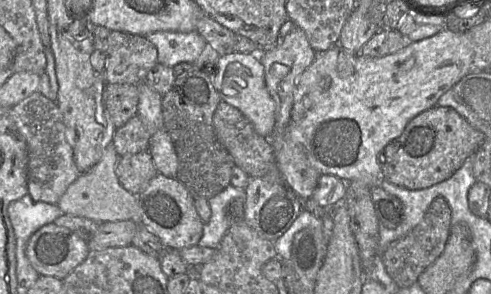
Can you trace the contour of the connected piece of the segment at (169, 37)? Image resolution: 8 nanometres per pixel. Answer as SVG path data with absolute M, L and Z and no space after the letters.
M197 30L187 33L159 31L146 37L157 49L158 63L168 67L181 62L194 63L206 45Z

